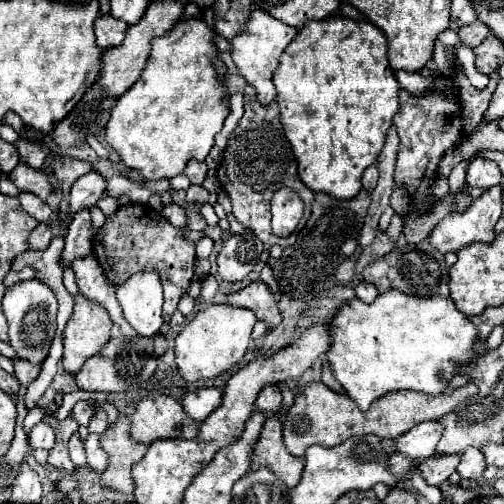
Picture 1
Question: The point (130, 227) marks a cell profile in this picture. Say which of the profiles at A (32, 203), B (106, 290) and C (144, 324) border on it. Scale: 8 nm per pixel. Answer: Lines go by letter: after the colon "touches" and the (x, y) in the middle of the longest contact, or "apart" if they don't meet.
A: apart
B: touches (102, 269)
C: touches (160, 283)

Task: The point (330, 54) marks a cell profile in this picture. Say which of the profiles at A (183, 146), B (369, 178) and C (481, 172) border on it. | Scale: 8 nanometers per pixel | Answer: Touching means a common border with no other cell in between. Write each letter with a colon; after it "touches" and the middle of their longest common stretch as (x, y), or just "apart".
A: apart
B: touches (363, 173)
C: apart

